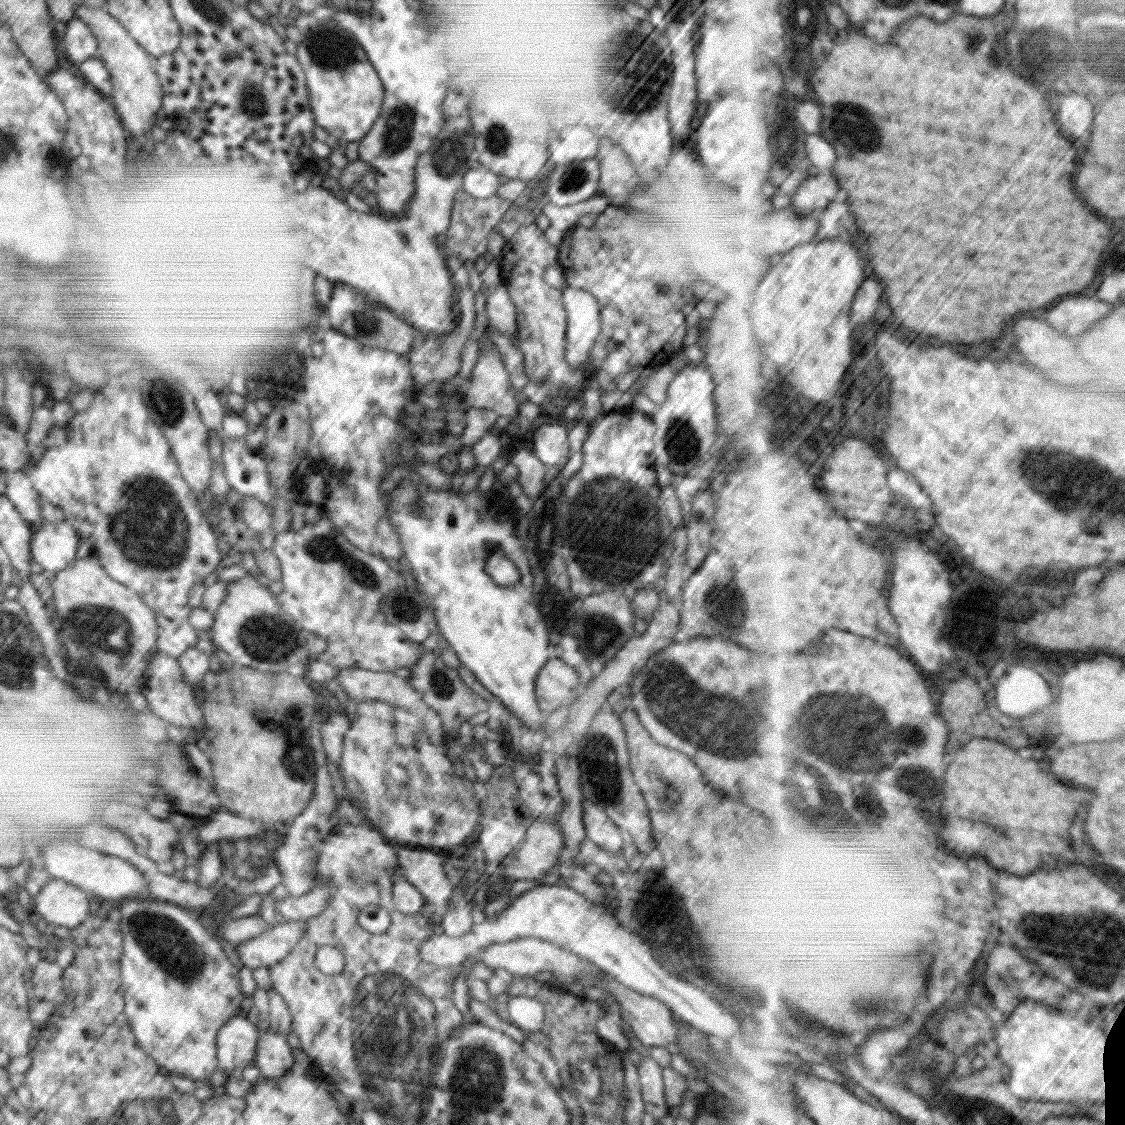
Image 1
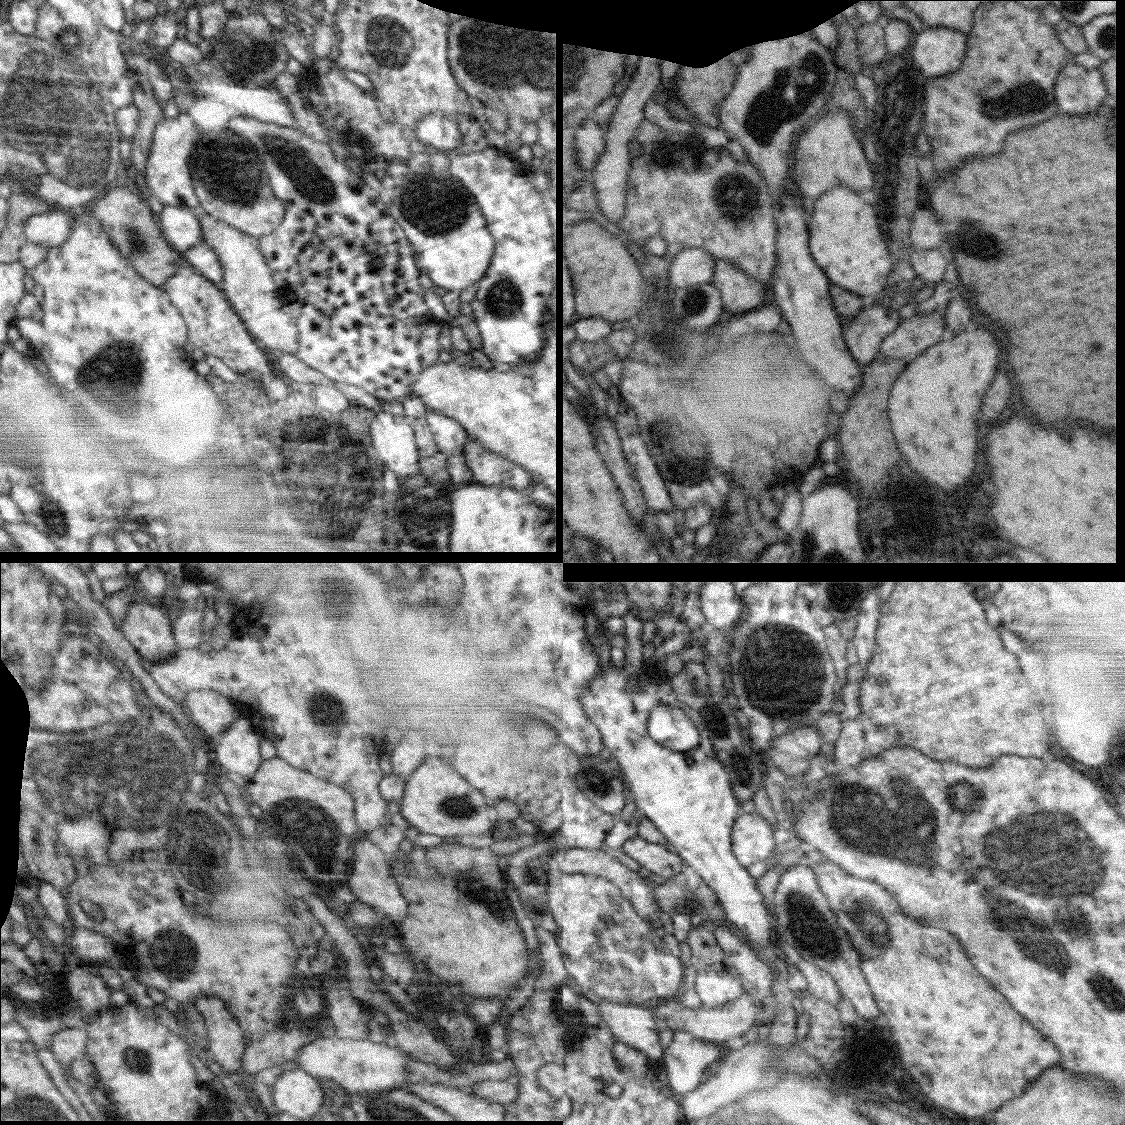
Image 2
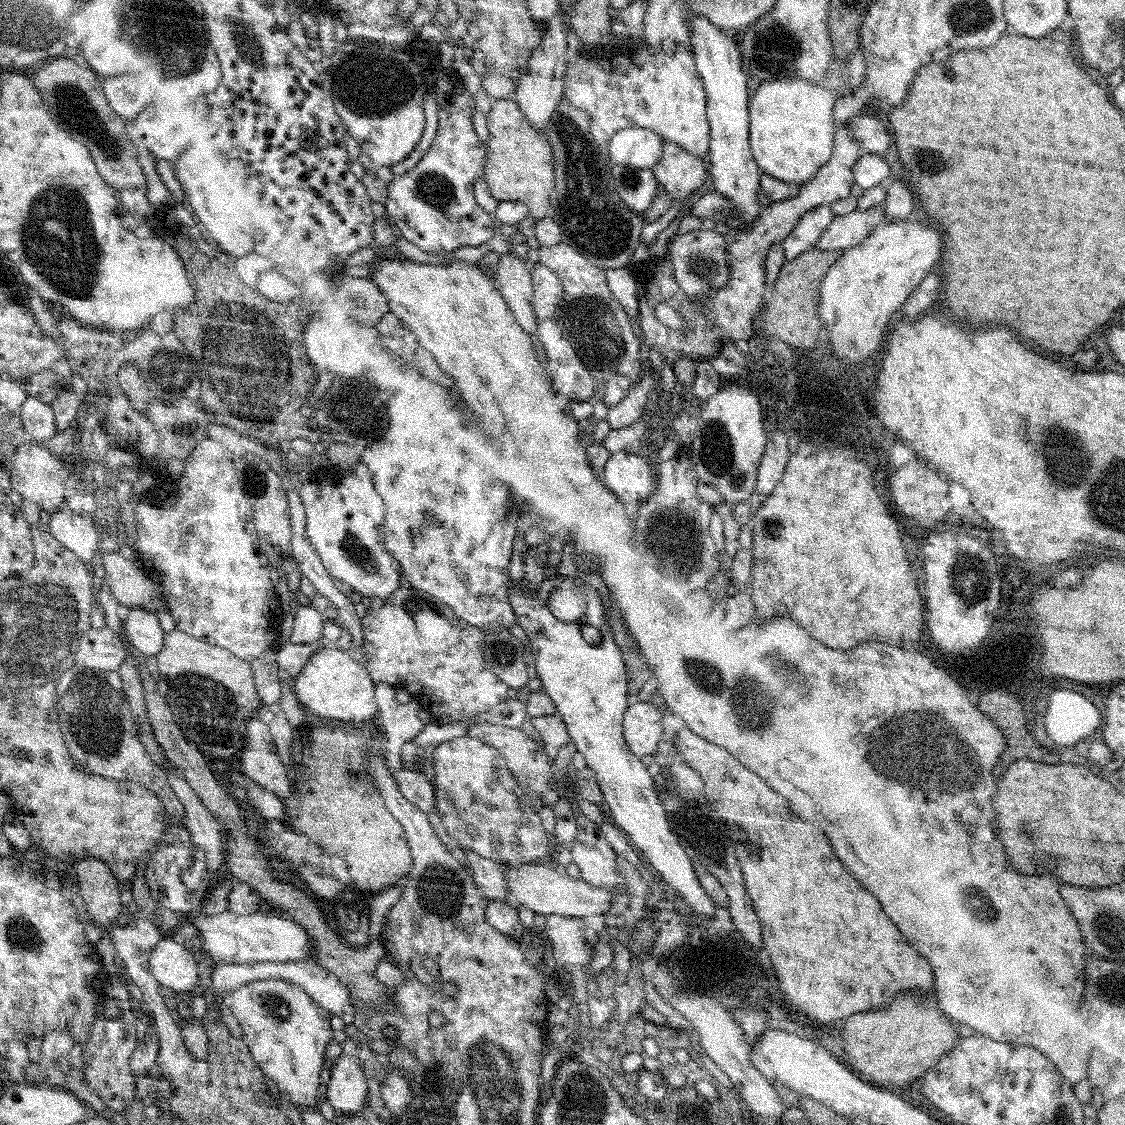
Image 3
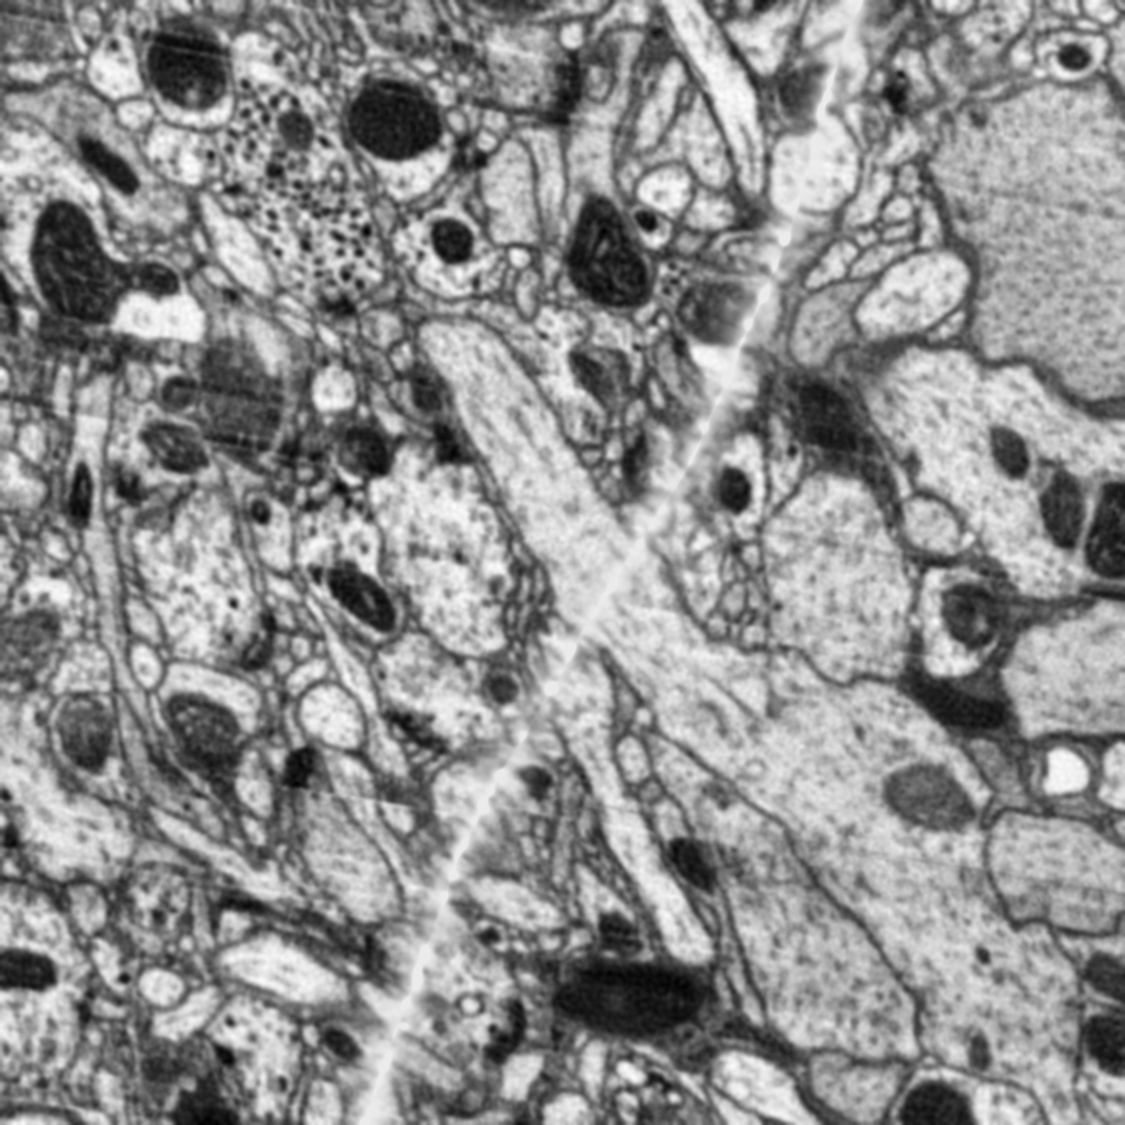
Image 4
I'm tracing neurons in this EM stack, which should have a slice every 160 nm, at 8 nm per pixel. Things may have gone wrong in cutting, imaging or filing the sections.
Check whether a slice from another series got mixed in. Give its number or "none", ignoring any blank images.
none

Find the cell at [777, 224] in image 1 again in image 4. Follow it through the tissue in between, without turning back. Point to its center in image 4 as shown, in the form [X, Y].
[872, 263]

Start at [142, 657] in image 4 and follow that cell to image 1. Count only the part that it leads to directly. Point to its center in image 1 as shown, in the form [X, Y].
[55, 548]

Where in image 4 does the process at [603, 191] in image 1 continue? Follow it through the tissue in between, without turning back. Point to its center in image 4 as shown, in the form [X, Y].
[712, 211]

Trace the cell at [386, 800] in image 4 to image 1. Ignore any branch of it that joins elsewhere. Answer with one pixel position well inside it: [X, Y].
[333, 731]

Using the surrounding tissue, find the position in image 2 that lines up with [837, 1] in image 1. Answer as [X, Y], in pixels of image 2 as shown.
[924, 115]

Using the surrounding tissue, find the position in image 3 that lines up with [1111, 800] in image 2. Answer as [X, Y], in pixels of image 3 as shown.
[992, 702]

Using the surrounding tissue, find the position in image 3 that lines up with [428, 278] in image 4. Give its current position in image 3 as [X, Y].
[415, 237]

